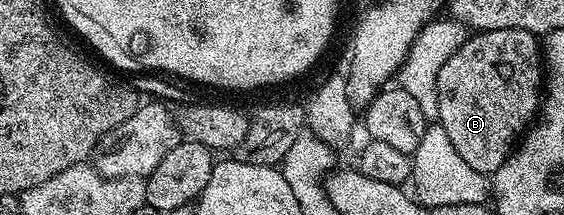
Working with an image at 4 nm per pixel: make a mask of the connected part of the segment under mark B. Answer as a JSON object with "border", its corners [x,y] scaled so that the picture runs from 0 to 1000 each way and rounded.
{"border":[[[874,135],[872,144],[853,144],[837,158],[810,228],[810,247],[803,247],[803,265],[796,265],[796,284],[789,284],[789,302],[782,302],[782,340],[775,340],[775,488],[778,493],[777,586],[789,600],[796,656],[803,656],[803,674],[810,693],[810,712],[817,712],[817,730],[824,749],[824,767],[832,767],[839,786],[846,786],[846,805],[871,823],[878,795],[890,767],[913,698],[924,633],[943,586],[945,558],[950,549],[952,521],[959,498],[959,409],[966,386],[966,293],[959,270],[959,200],[950,163],[938,153],[931,135]]]}

